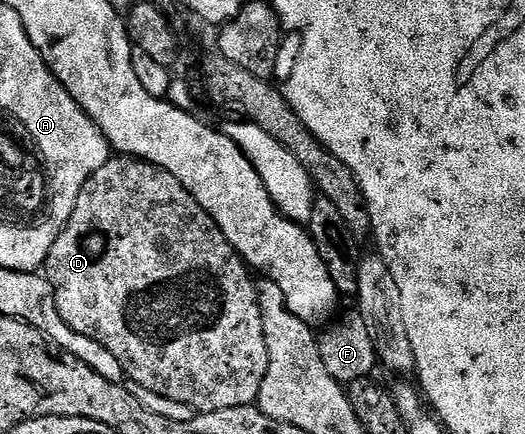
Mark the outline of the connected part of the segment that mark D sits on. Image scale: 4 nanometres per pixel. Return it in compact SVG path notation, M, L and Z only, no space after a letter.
M110 156L109 162L99 167L99 171L95 171L95 175L91 175L87 183L81 186L79 199L71 211L71 219L51 247L43 266L43 273L51 293L53 289L53 301L57 304L58 315L79 336L102 345L117 360L118 367L126 373L124 376L128 380L147 387L155 395L178 400L179 403L187 404L194 411L202 413L219 411L223 407L254 404L262 381L266 378L265 364L269 360L256 282L254 278L251 279L252 274L240 255L233 250L231 243L227 243L223 231L219 231L215 219L211 219L211 215L207 215L207 211L199 207L199 203L190 195L187 187L183 187L183 183L179 183L175 175L163 171L163 167L153 165L150 161L141 161L138 157Z

